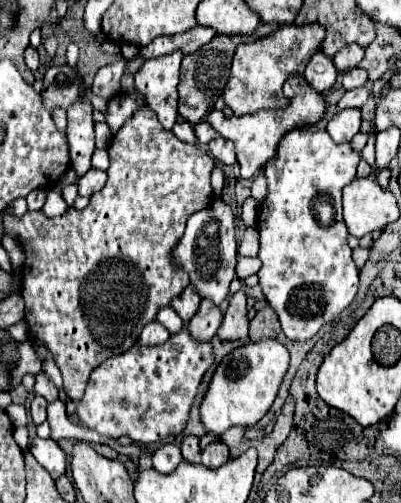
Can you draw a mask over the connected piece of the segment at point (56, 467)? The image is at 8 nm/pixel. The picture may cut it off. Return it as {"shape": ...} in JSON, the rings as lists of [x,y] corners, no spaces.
{"shape":[[[35,437],[33,443],[31,443],[31,453],[51,473],[53,479],[59,479],[61,475],[65,475],[67,455],[63,453],[63,449],[51,437],[49,439]]]}

